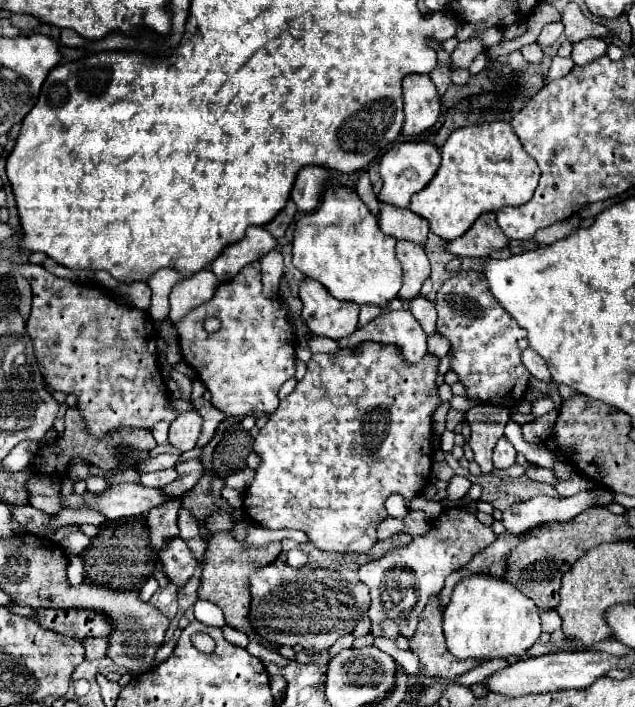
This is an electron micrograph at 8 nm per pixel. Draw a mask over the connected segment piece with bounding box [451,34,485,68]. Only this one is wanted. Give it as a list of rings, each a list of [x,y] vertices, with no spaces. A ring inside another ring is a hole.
[[[475,34],[475,36],[471,36],[471,38],[465,40],[465,42],[461,42],[461,44],[455,48],[455,52],[451,54],[451,60],[453,60],[453,64],[455,64],[457,68],[469,68],[469,64],[473,62],[473,58],[475,58],[477,54],[481,54],[481,52],[485,52],[485,46],[483,46],[483,42],[481,42],[481,36]]]

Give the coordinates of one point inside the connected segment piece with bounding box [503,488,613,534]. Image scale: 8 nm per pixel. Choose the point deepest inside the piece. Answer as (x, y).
(540, 510)

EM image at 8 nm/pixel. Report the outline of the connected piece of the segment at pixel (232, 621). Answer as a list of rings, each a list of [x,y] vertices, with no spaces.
[[[215,532],[207,538],[207,548],[203,554],[203,562],[201,562],[201,582],[199,582],[199,600],[211,600],[215,602],[223,614],[229,626],[243,630],[243,632],[251,632],[251,624],[247,622],[247,608],[249,608],[249,576],[257,566],[263,564],[271,564],[281,552],[281,544],[273,542],[261,548],[253,548],[247,546],[245,542],[235,540],[235,536],[231,532]]]

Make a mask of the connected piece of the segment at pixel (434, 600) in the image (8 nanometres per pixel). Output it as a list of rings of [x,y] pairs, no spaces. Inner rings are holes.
[[[431,596],[427,606],[423,608],[421,616],[419,616],[419,624],[417,624],[417,630],[415,634],[409,638],[409,650],[419,658],[419,668],[421,672],[417,676],[413,676],[413,680],[425,680],[425,678],[435,678],[435,676],[445,676],[445,678],[455,678],[459,674],[465,674],[469,672],[471,668],[477,668],[481,666],[485,660],[459,660],[455,656],[451,656],[443,644],[443,628],[441,628],[441,600],[439,596]]]

